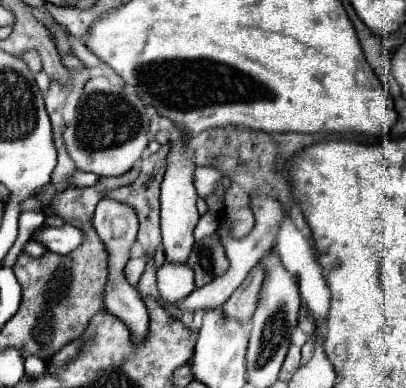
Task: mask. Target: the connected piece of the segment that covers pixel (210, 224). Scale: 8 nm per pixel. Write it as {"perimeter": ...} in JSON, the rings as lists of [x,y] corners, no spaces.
{"perimeter":[[[207,212],[205,216],[201,216],[201,220],[195,226],[195,242],[199,242],[201,238],[217,232],[217,226],[219,226],[219,220],[211,212]]]}

